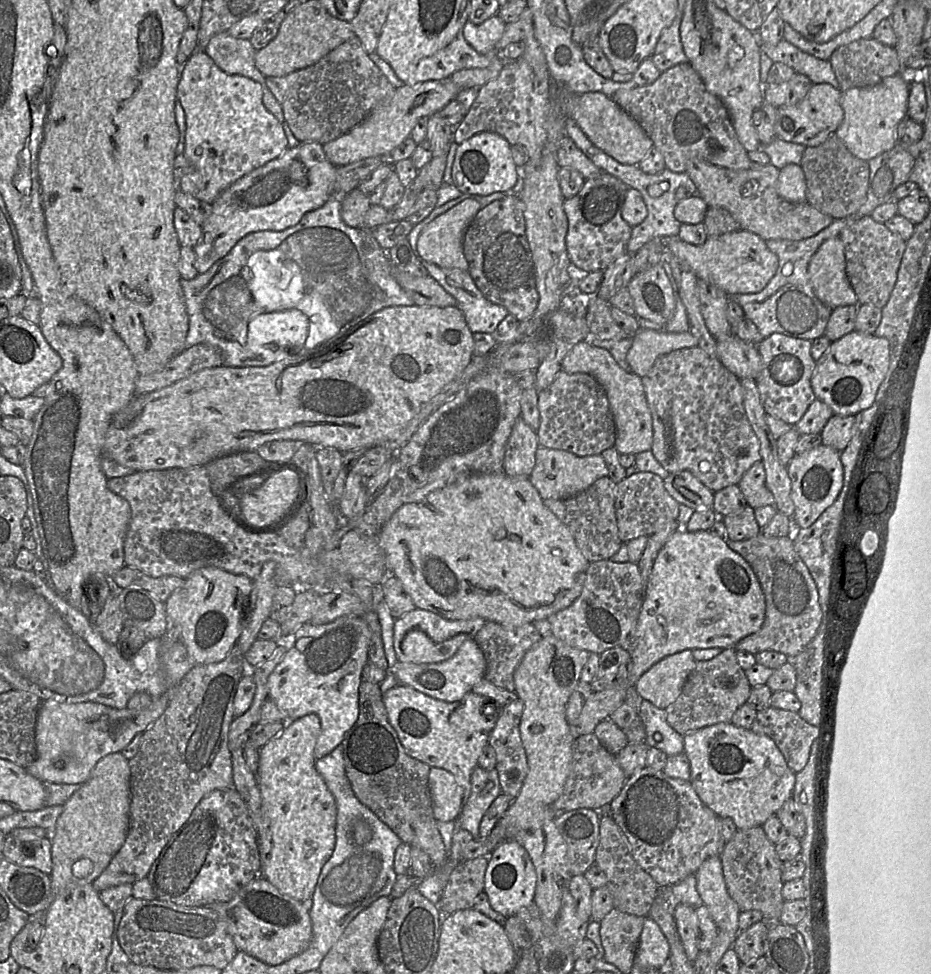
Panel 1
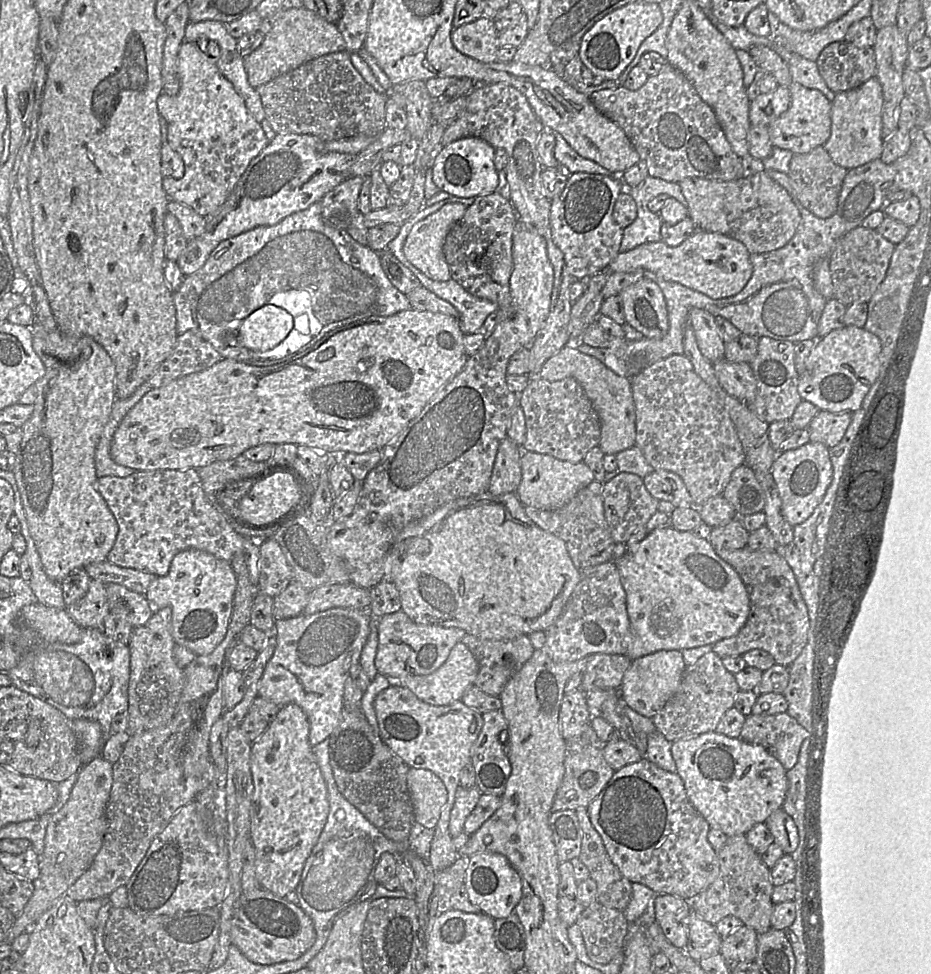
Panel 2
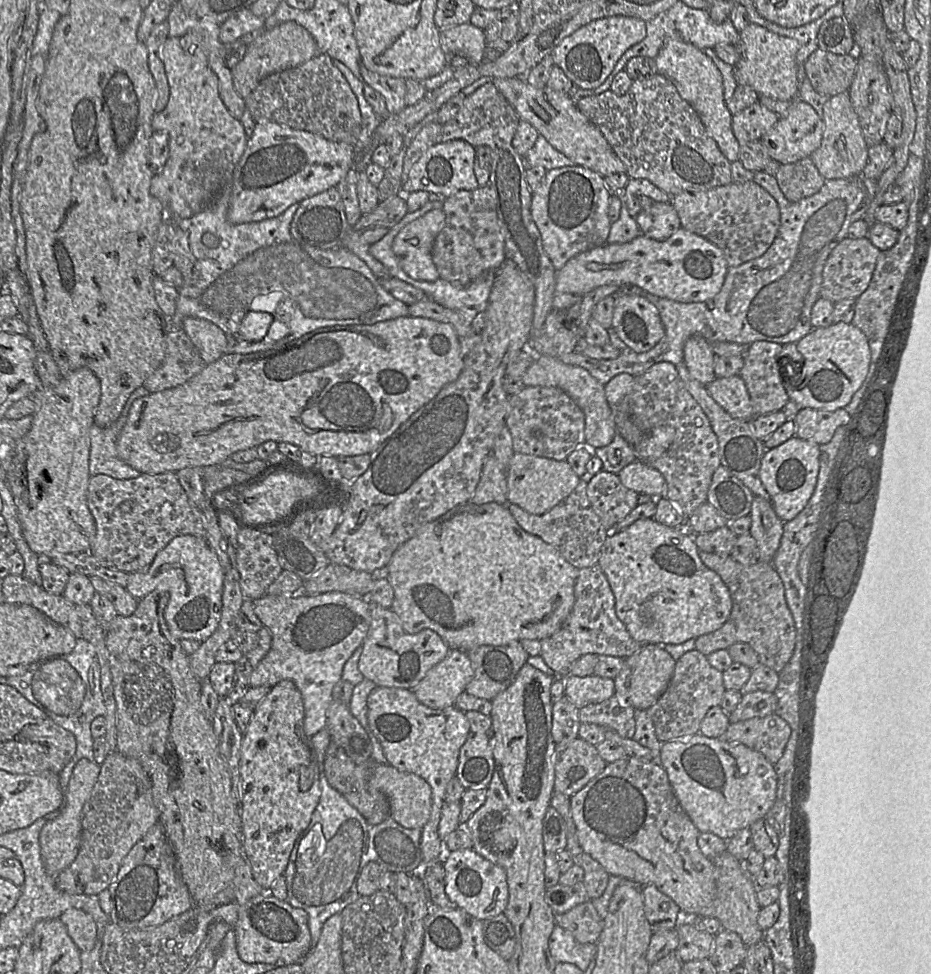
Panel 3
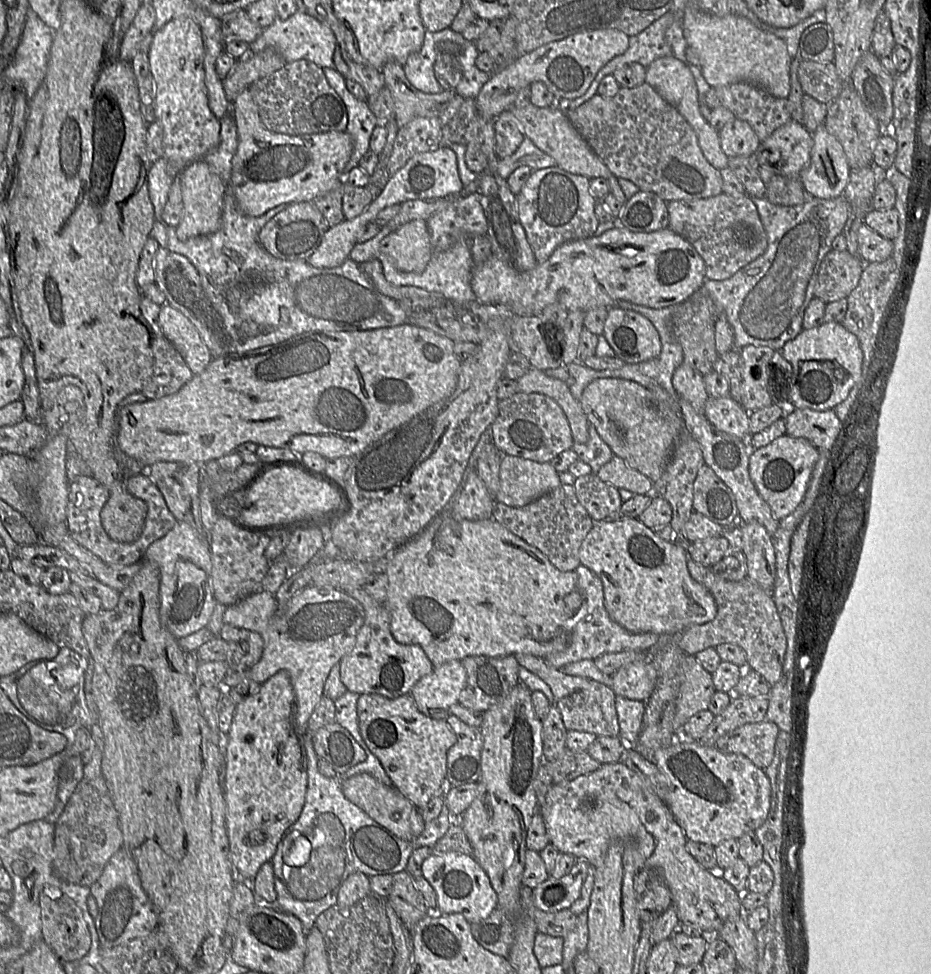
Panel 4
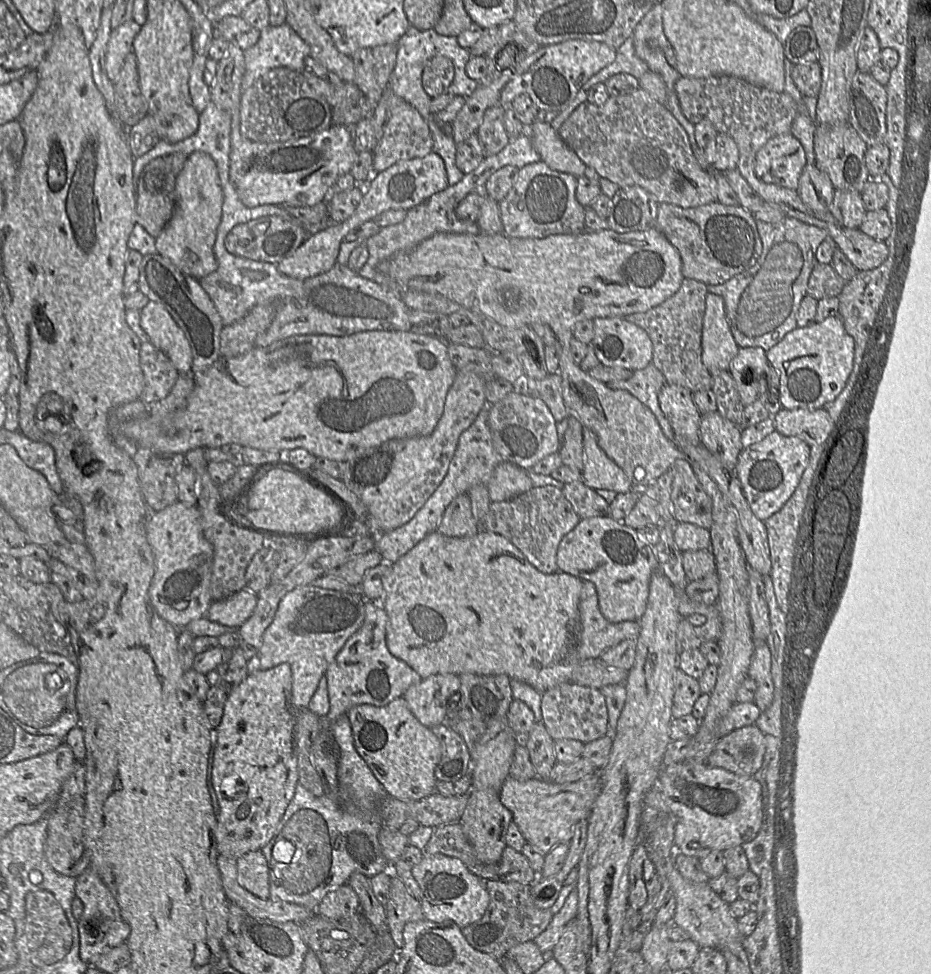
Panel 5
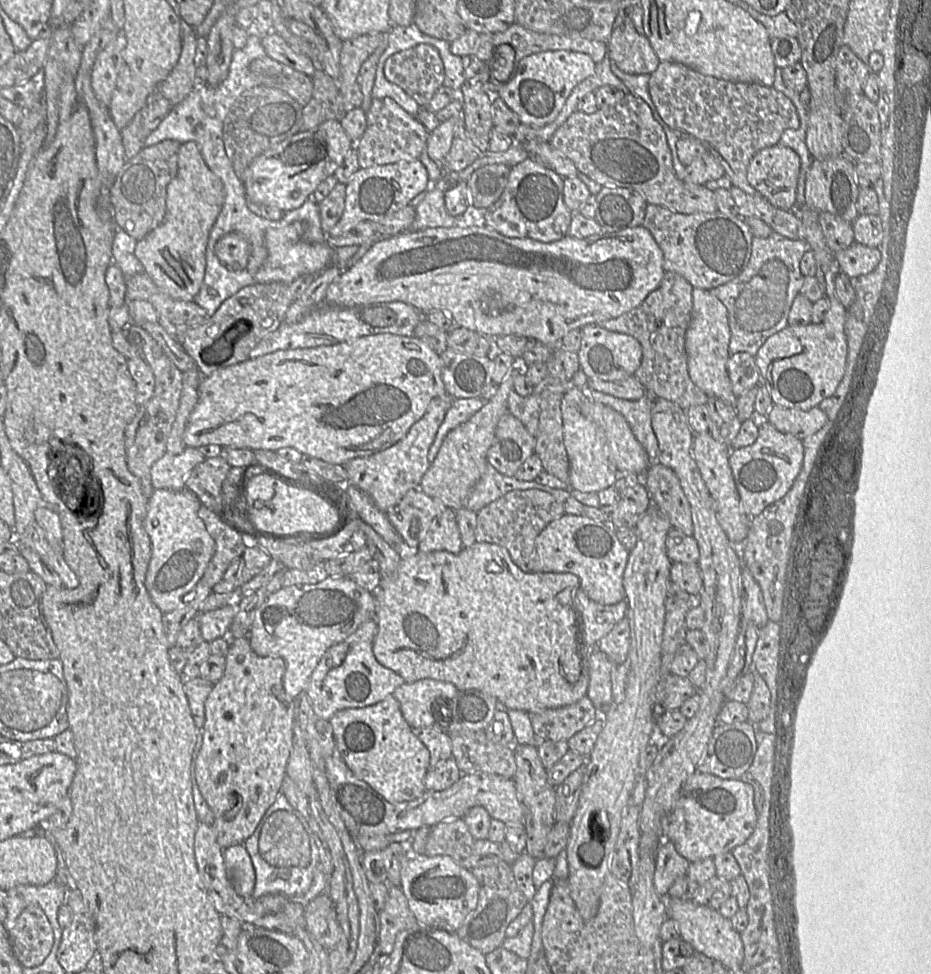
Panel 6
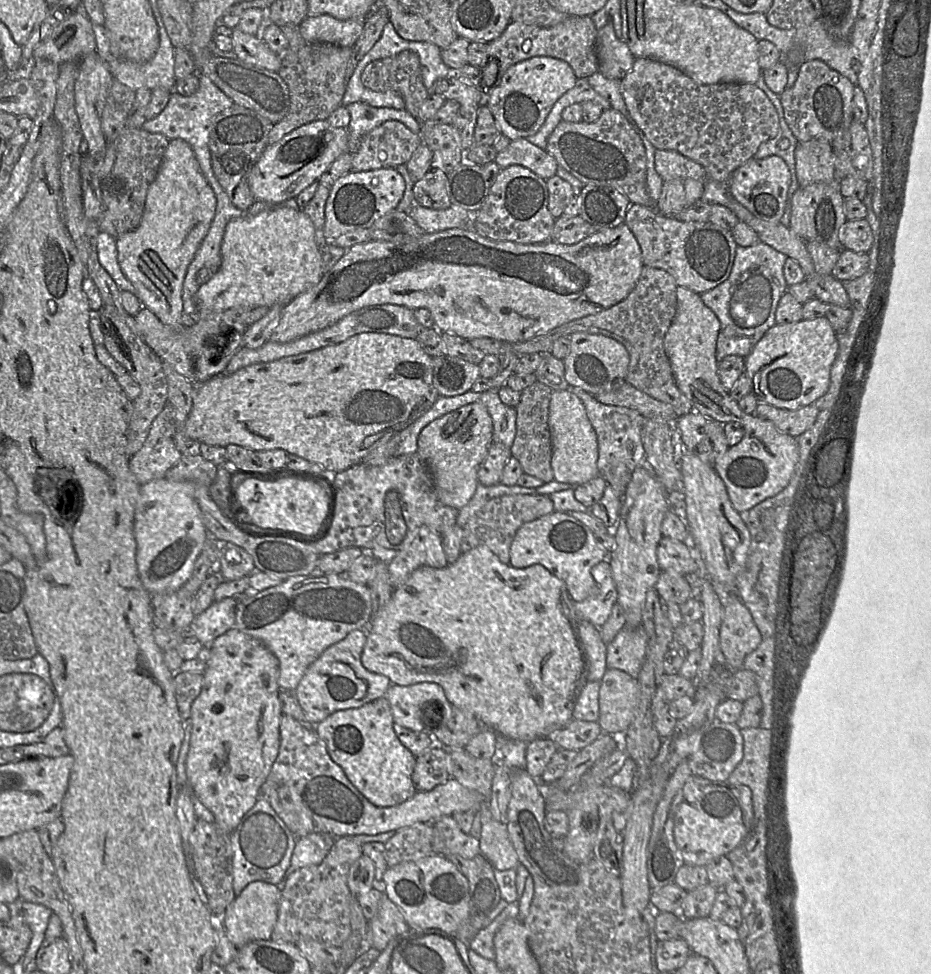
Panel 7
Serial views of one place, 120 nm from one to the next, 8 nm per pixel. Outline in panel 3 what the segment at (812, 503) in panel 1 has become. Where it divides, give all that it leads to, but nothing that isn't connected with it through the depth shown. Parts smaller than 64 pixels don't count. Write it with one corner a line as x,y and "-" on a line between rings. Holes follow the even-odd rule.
792,437
777,447
767,449
759,470
759,478
767,491
777,516
787,522
795,518
812,496
819,474
820,445

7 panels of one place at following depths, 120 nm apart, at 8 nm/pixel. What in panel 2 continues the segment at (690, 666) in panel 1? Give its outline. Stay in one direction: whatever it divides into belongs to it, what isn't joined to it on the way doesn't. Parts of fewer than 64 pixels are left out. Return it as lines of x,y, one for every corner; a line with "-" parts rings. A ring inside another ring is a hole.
660,650
632,660
619,688
622,702
636,713
652,718
677,690
686,666
679,650

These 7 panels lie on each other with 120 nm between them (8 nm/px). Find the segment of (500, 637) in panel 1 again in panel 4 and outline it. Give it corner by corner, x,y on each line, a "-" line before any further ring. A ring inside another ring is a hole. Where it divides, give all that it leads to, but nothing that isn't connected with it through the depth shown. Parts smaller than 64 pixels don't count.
515,655
469,656
462,663
467,672
467,685
458,703
470,710
486,712
519,683
520,665

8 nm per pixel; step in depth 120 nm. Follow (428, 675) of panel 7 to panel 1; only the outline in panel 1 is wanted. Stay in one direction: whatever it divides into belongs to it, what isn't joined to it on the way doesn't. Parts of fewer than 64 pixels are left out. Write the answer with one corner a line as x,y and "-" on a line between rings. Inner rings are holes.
503,471
492,474
475,474
453,485
435,490
420,502
407,503
397,509
383,527
380,546
385,553
388,573
396,576
411,596
416,608
433,612
448,620
483,618
505,626
520,626
537,620
548,619
556,612
567,608
580,595
589,567
589,561
577,547
568,529
544,504
537,489
527,477
510,477

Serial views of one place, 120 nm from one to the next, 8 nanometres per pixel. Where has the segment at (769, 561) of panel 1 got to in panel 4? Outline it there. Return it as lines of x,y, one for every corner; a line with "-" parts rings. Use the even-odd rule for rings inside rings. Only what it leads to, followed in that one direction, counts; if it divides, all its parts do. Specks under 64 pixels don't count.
688,558
687,566
692,578
701,583
713,595
717,613
712,621
701,625
692,625
679,634
678,645
682,652
687,655
696,655
702,650
715,648
720,644
737,645
745,652
746,669
759,673
771,687
774,686
779,681
782,673
787,639
771,592
763,589
758,583
747,577
739,581
723,579
716,575
711,567
704,567
690,558

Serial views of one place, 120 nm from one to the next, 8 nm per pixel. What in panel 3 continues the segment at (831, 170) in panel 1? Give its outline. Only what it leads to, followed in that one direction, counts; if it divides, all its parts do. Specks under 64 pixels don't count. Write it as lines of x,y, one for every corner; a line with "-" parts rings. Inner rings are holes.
810,157
780,165
774,176
785,198
792,202
814,195
826,183

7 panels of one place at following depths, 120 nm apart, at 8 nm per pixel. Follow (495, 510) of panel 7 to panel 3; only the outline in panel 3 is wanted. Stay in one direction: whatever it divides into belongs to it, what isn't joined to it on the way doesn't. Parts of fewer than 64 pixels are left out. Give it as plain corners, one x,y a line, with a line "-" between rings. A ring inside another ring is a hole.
580,480
574,491
564,501
542,515
530,514
517,505
506,504
523,530
555,547
562,557
578,570
598,564
602,547
608,537
607,530
593,511
587,497
587,483

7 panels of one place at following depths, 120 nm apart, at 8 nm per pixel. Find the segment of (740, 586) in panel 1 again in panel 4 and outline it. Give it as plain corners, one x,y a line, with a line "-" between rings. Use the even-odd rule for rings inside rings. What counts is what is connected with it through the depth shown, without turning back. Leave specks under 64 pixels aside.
639,519
599,521
583,540
579,559
582,566
596,574
603,585
605,608
610,618
631,633
651,632
661,635
679,635
692,625
712,621
717,613
713,595
689,573
686,545
659,538
655,531

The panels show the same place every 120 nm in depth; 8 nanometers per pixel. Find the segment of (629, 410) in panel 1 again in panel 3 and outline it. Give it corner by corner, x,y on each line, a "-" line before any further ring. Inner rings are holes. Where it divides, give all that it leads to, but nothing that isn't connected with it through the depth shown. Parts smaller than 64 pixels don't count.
535,356
535,360
521,377
526,387
554,387
564,391
585,415
585,444
593,448
608,446
616,436
614,415
601,384
584,368
563,363
559,358

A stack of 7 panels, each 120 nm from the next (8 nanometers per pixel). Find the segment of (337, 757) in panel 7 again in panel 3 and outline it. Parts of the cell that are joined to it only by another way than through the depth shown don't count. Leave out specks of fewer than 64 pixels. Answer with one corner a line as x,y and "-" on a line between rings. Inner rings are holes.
376,687
368,696
368,724
383,748
387,763
399,771
416,774
426,780
432,789
432,809
429,821
422,829
421,853
425,864
442,862
446,853
444,840
439,837
438,827
444,805
444,797
449,782
455,778
459,751
465,743
470,725
465,713
455,706
445,709
432,709
418,701
410,689

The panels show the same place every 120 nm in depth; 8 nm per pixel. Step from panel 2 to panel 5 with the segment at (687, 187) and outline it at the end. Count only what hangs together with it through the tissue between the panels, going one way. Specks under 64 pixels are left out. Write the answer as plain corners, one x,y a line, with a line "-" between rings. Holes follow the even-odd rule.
716,201
695,208
681,208
673,204
660,203
655,229
660,231
679,253
684,278
697,280
707,286
723,284
746,271
757,262
762,252
762,242
753,214
740,205
727,206

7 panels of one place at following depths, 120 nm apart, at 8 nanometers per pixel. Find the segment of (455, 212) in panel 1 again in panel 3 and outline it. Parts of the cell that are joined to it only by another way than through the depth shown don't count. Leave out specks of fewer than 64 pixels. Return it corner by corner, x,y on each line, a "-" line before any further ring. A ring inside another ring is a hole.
438,208
410,222
396,235
392,251
410,277
427,282
440,278
432,259
432,248
444,225
445,213

